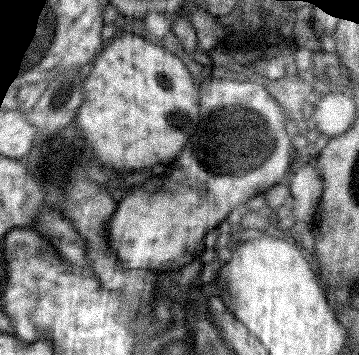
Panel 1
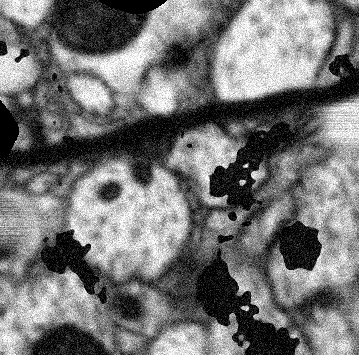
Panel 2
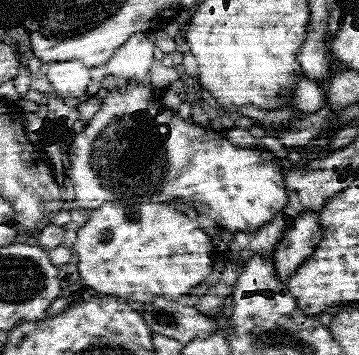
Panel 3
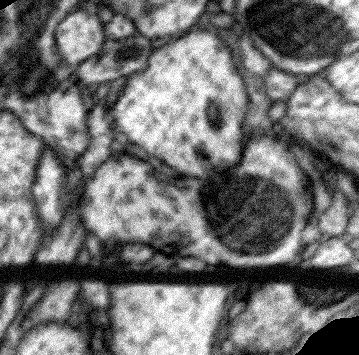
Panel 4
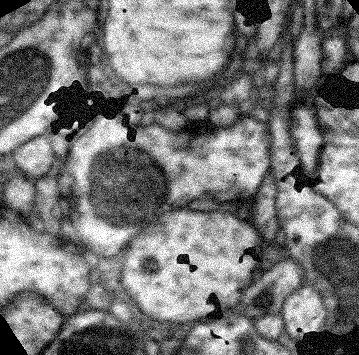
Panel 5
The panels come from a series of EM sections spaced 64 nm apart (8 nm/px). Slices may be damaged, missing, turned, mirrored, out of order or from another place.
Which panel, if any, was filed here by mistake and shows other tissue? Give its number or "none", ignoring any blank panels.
none

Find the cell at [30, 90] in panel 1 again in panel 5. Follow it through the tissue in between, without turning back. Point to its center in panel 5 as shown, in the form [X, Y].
[268, 326]

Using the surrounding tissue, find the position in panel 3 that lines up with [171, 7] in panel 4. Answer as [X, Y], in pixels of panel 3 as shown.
[115, 326]

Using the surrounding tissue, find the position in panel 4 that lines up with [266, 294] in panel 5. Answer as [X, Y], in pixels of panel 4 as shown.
[115, 60]

